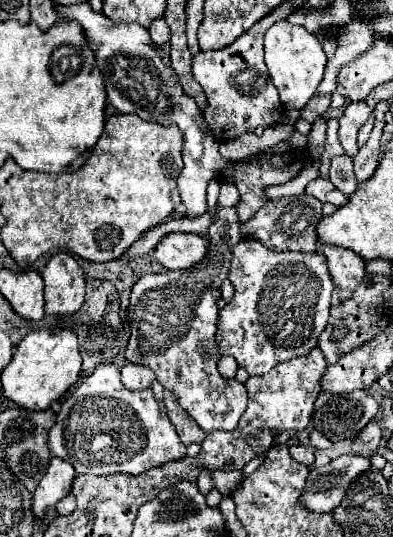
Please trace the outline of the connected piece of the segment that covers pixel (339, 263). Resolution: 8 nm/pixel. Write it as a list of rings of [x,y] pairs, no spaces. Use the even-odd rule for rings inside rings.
[[[324,245],[322,251],[328,259],[328,271],[336,287],[348,289],[348,291],[354,291],[354,287],[360,287],[366,275],[366,263],[360,255],[334,245]]]

